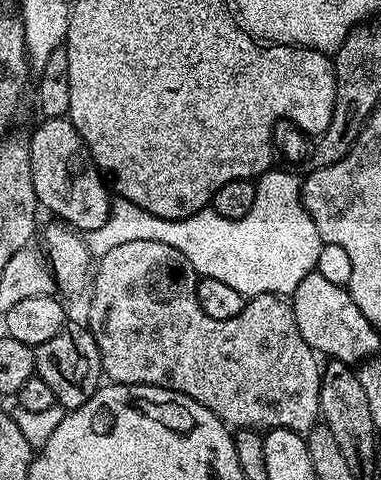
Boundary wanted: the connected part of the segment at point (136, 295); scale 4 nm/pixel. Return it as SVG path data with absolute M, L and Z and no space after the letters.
M127 242L123 246L114 246L112 250L107 250L107 254L99 257L95 264L95 271L91 276L91 291L89 296L89 320L87 319L87 327L93 333L95 342L99 346L99 354L101 355L101 370L102 373L114 384L146 384L147 386L159 386L166 388L172 392L183 394L187 398L191 398L195 402L199 402L203 406L207 406L221 421L230 429L236 430L238 428L255 428L258 430L268 430L270 428L286 428L292 432L300 432L302 434L308 433L309 429L314 424L318 423L321 407L319 406L319 386L321 385L321 369L322 365L317 364L319 361L318 353L314 352L311 346L307 346L307 342L303 342L303 334L299 334L299 326L295 326L295 314L293 313L292 303L288 299L280 296L255 296L246 299L242 312L236 314L235 318L229 318L227 321L216 321L215 318L208 317L207 314L200 308L199 298L197 297L197 283L199 281L196 270L191 266L191 262L187 262L187 258L183 258L183 254L179 254L179 250L174 250L171 246L163 246L163 242Z

